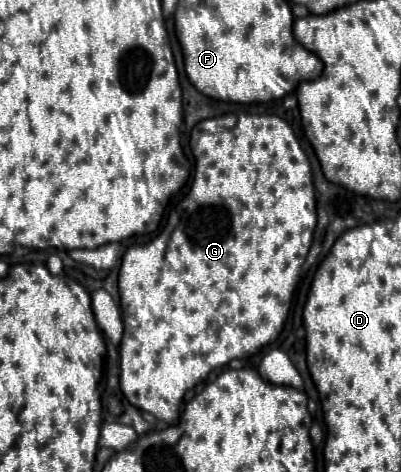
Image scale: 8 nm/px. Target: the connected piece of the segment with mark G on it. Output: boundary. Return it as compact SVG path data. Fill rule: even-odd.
M238 113L205 119L197 123L191 131L191 149L195 155L195 177L193 177L191 191L173 209L167 225L151 243L127 249L127 253L121 258L119 270L120 309L123 317L127 317L123 321L125 337L119 347L121 349L121 391L131 405L151 413L155 419L165 421L169 425L179 423L179 405L183 401L183 395L189 389L193 389L197 383L205 381L215 367L223 367L231 359L243 359L243 357L255 355L279 337L291 309L291 297L299 283L301 267L315 241L315 229L317 229L315 189L311 181L309 159L303 153L293 129L277 115Z

